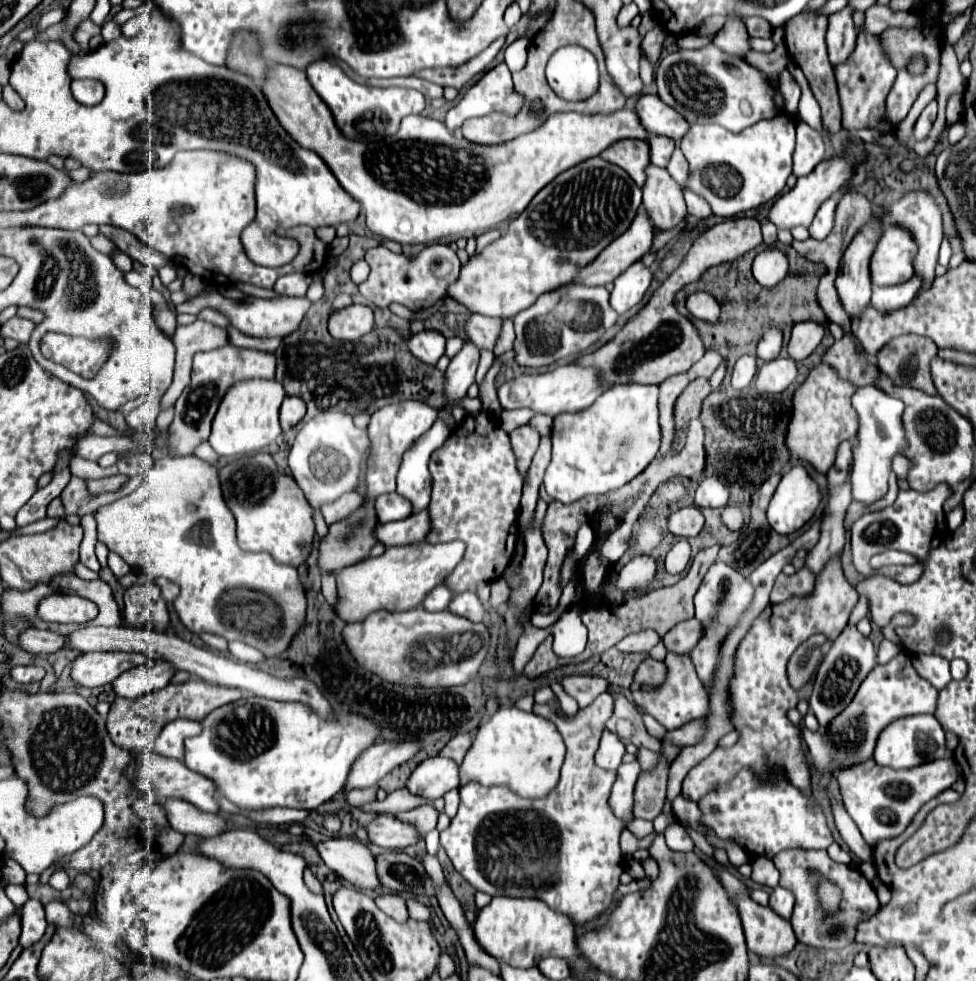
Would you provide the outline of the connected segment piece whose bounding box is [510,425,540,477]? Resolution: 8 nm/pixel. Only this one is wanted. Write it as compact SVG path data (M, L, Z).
M520 425L510 433L510 439L512 439L514 453L518 455L518 467L522 467L522 473L526 477L532 455L536 453L540 443L540 433L532 425Z

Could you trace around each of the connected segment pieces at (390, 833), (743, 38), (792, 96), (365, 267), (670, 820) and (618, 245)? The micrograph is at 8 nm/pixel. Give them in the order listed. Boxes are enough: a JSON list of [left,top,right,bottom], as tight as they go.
[[368,815,422,851],[712,19,752,57],[780,71,800,115],[350,259,370,283],[654,813,676,835],[574,211,654,285]]

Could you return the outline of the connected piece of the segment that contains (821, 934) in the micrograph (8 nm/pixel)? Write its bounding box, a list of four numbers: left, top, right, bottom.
[774,851,880,949]

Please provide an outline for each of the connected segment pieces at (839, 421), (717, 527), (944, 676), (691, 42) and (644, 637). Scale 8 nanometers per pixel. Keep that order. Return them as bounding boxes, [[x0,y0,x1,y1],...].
[[788,365,858,473],[692,509,734,547],[932,655,950,691],[674,33,712,49],[616,631,660,653]]

